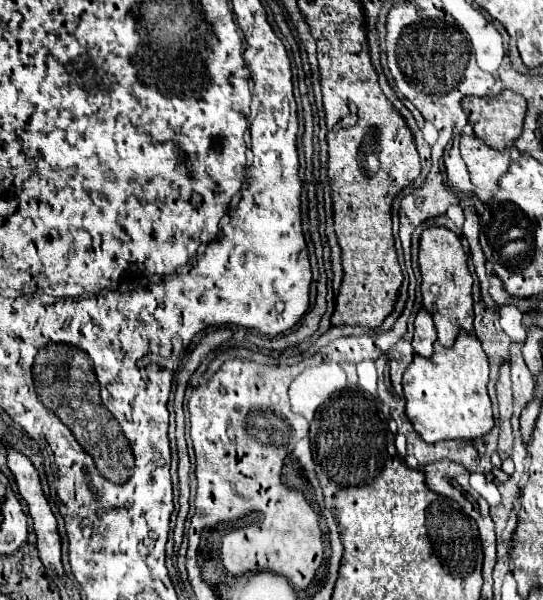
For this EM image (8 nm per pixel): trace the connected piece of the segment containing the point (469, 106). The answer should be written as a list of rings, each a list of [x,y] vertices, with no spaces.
[[[503,89],[501,93],[491,95],[491,97],[465,97],[463,107],[465,107],[465,113],[467,113],[469,121],[473,123],[475,135],[481,141],[485,141],[485,143],[489,143],[497,149],[503,149],[505,145],[511,145],[523,131],[527,101],[525,101],[523,95],[519,95],[511,89]]]

